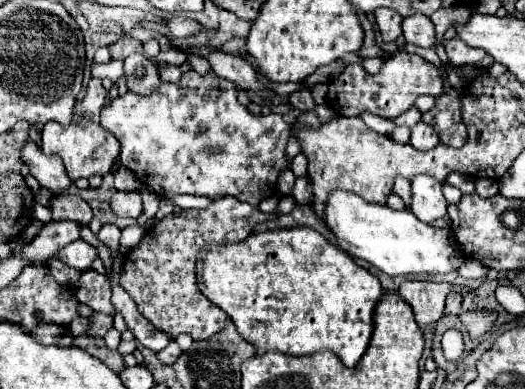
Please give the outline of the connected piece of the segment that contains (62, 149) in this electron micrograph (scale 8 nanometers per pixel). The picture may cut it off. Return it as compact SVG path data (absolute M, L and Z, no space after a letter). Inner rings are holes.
M93 77L89 81L89 87L87 87L83 101L75 103L71 123L59 125L59 123L51 121L51 123L45 123L41 129L43 153L59 155L63 159L65 171L71 181L75 181L79 177L89 179L91 175L107 175L119 157L119 141L99 125L99 113L105 105L105 97L107 97L107 91L103 89L101 79Z

